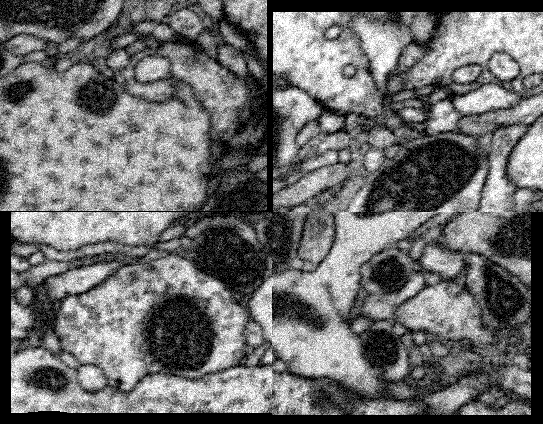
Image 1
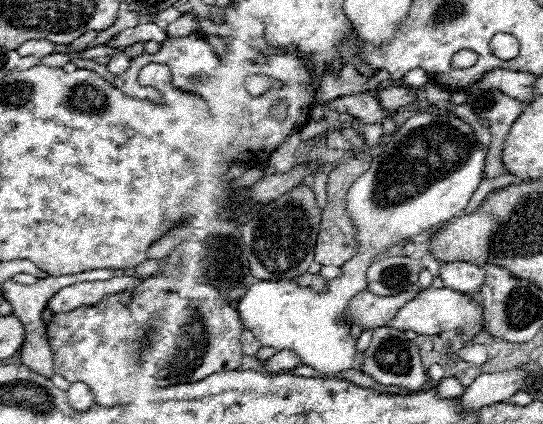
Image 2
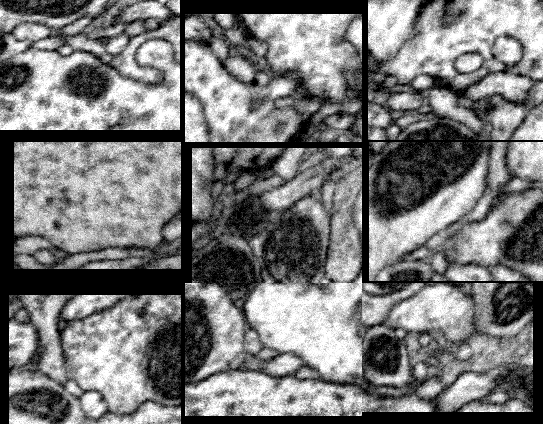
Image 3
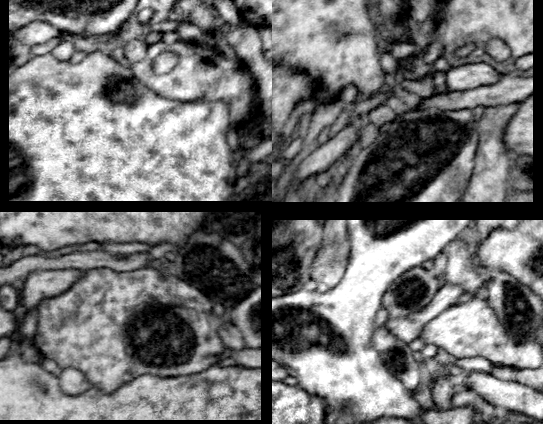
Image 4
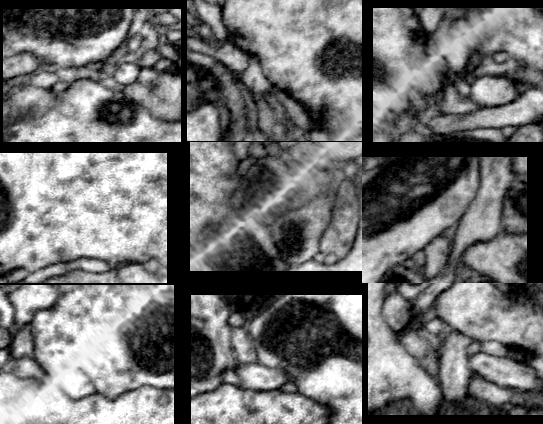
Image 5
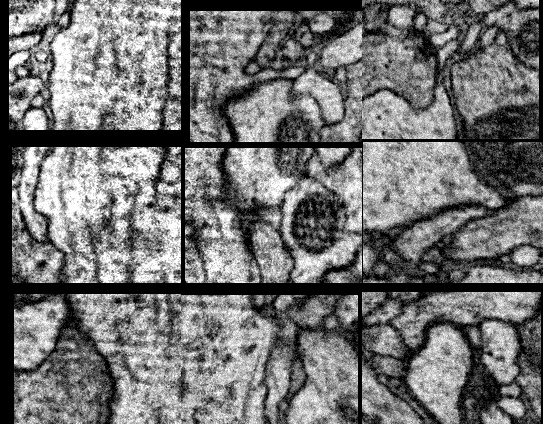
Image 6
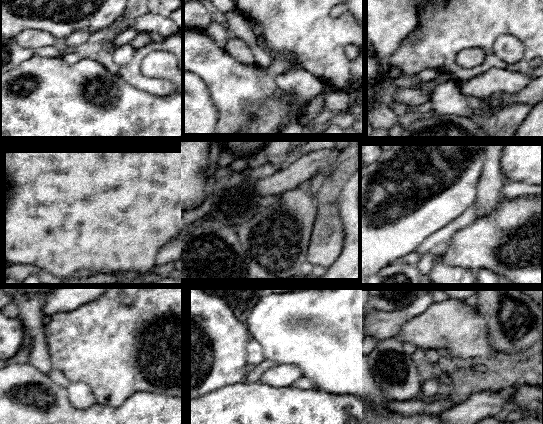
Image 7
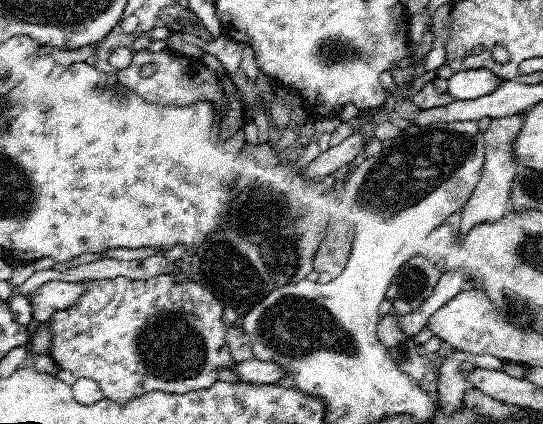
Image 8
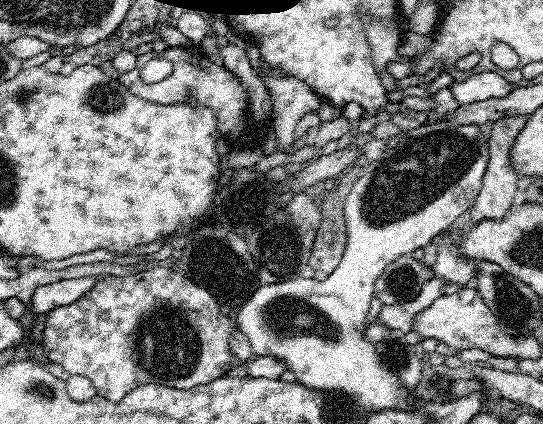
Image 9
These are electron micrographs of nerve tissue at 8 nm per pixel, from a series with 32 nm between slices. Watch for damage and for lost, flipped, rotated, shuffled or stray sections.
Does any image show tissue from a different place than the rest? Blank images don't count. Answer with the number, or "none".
6

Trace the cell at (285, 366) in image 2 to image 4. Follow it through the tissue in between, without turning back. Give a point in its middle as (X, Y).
(250, 358)

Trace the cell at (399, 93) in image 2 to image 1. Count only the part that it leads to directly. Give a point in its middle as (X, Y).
(409, 114)

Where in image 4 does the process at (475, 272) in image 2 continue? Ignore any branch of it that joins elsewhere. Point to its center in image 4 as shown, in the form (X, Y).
(460, 270)

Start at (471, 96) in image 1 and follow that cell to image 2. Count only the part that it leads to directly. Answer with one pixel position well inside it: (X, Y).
(520, 85)

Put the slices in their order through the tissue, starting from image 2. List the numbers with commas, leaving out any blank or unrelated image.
2, 3, 7, 1, 9, 4, 8, 5

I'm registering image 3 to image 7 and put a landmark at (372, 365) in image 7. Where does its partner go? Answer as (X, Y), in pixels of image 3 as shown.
(366, 351)

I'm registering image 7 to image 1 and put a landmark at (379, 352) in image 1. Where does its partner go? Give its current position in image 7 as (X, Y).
(389, 370)

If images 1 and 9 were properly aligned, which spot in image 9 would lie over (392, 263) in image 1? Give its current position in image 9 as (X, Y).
(404, 273)

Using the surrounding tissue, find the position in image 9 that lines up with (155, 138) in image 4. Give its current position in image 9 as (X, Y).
(145, 141)

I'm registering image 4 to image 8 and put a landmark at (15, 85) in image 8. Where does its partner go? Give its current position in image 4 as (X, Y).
(20, 69)

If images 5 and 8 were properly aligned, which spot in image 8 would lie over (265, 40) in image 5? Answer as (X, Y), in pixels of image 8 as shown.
(258, 33)

